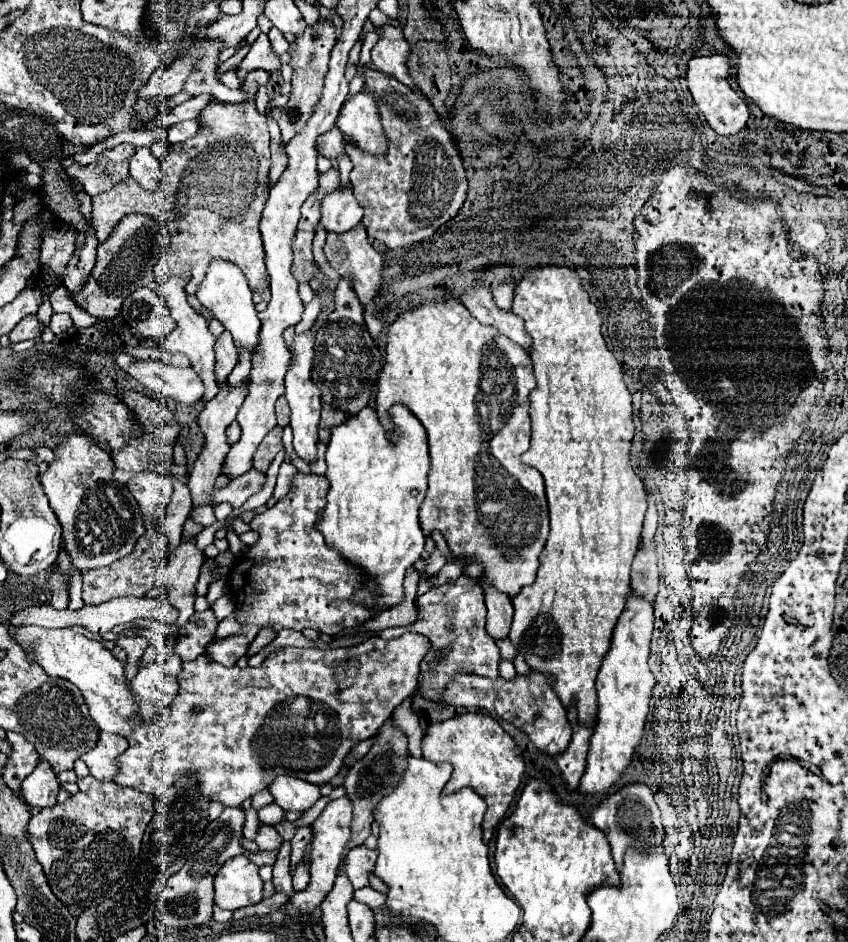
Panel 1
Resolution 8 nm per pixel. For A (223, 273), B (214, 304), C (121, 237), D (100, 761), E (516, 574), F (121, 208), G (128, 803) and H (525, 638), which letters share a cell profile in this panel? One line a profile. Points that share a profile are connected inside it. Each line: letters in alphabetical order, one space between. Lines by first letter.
A B
C
D
E
F
G
H

